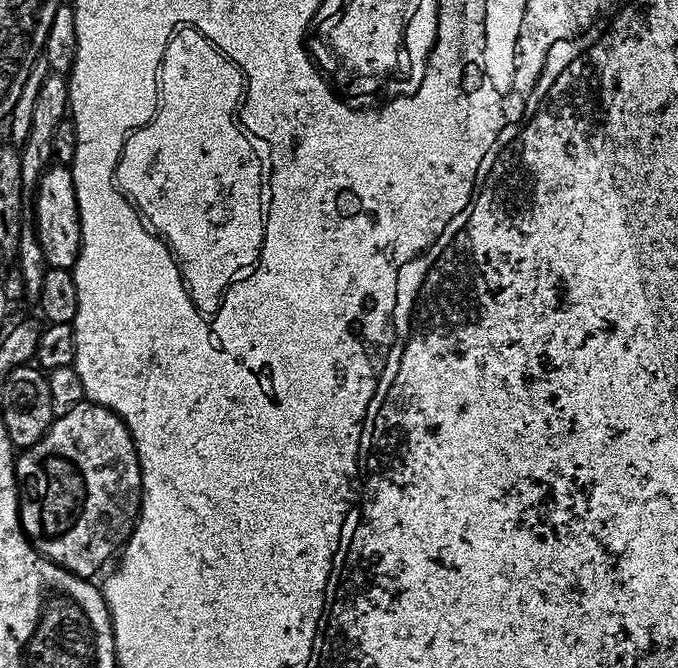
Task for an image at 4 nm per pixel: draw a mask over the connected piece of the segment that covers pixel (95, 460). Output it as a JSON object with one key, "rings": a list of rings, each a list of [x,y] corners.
{"rings":[[[81,402],[69,407],[66,414],[53,419],[44,437],[16,456],[20,527],[41,556],[76,576],[95,577],[95,572],[127,544],[140,515],[141,486],[140,463],[130,430],[118,414],[100,404]]]}

